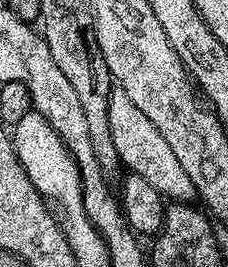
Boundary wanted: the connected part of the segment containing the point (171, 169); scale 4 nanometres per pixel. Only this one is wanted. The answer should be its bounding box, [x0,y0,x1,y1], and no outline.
[108,90,197,202]

